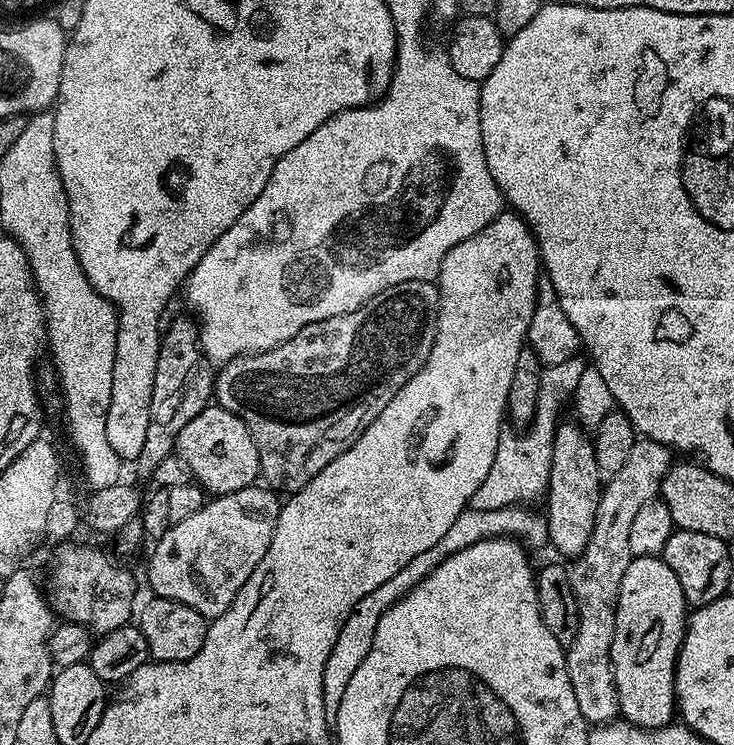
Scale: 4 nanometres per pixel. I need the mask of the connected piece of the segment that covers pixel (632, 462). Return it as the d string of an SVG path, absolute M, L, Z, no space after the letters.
M647 438L636 439L622 470L607 477L600 494L590 542L586 542L586 550L582 550L582 554L575 557L568 568L574 602L578 602L578 634L566 648L568 673L570 686L574 686L574 698L578 698L578 710L582 710L585 720L592 726L613 723L620 710L610 662L610 646L614 642L622 574L626 574L626 566L630 566L633 557L630 526L638 510L642 510L646 502L657 499L660 483L673 463L673 449Z

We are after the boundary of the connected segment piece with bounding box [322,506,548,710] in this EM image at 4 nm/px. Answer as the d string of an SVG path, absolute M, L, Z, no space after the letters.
M471 506L465 507L458 514L458 518L454 518L450 522L450 526L444 530L444 533L436 537L435 544L428 545L426 550L422 550L418 554L418 558L407 561L403 568L397 568L394 575L389 576L386 582L382 582L378 586L378 590L365 592L360 600L355 601L351 605L346 622L340 626L338 638L332 641L330 654L324 658L322 694L324 695L324 701L328 709L334 710L340 705L342 702L342 694L346 694L346 686L350 686L350 678L354 678L354 670L358 670L362 658L366 658L366 654L370 654L370 646L374 642L374 630L378 630L378 620L382 618L382 614L386 614L386 610L392 607L394 602L398 602L418 581L426 578L426 574L433 572L436 566L441 564L450 554L458 554L458 550L466 550L466 546L474 546L474 542L482 542L486 538L494 538L495 536L513 537L523 542L529 549L545 547L548 544L548 521L543 515L535 516L534 513L527 512L528 510L524 506L514 508L502 507L500 510L474 510Z

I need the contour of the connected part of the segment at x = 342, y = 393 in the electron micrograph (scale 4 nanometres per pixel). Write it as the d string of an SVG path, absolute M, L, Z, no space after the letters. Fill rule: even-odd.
M431 280L402 282L398 286L390 286L386 290L382 290L358 310L338 314L334 318L326 318L322 322L308 324L298 334L294 334L294 338L282 342L276 348L265 352L238 354L217 371L220 373L214 376L215 403L221 408L230 410L230 414L242 418L242 422L246 422L246 426L258 446L260 475L267 487L280 494L291 494L302 490L302 486L306 486L306 482L310 482L310 478L314 478L314 474L319 474L325 466L330 466L330 462L334 462L334 458L343 454L364 433L366 426L370 426L374 422L374 418L378 418L382 414L382 410L386 410L390 398L394 398L394 394L398 394L398 390L402 390L402 386L406 386L408 379L428 361L430 350L436 345L436 319L440 313L440 297L439 287Z

